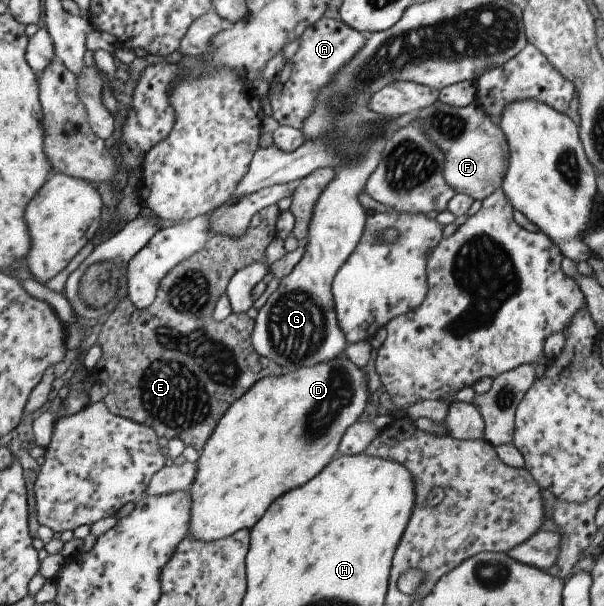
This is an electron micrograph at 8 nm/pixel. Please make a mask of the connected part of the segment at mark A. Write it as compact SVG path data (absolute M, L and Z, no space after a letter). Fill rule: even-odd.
M321 17L313 26L308 26L298 38L298 50L284 62L282 69L272 78L268 88L268 100L272 107L271 117L278 125L300 130L302 120L314 106L316 92L330 82L330 78L344 66L366 42L362 34L348 28L340 20Z

